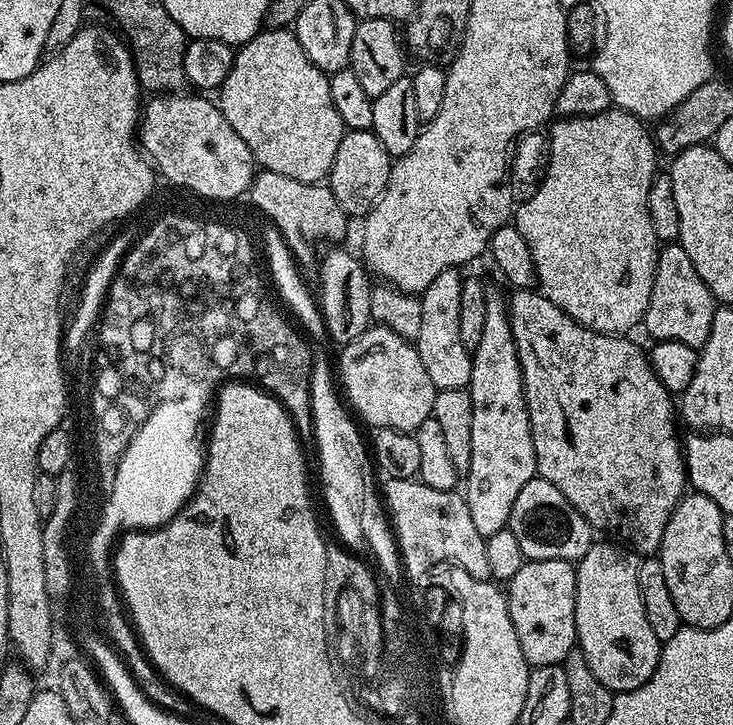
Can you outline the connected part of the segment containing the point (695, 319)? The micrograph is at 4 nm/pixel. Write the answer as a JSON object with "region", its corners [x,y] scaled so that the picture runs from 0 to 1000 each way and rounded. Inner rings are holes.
{"region":[[[926,334],[907,335],[895,350],[892,394],[887,400],[887,417],[879,429],[876,452],[889,462],[891,470],[930,472],[954,483],[960,479],[963,466],[969,466],[969,450],[978,423],[977,410],[971,407],[963,389],[952,383],[952,372],[947,372],[941,350],[936,350]]]}

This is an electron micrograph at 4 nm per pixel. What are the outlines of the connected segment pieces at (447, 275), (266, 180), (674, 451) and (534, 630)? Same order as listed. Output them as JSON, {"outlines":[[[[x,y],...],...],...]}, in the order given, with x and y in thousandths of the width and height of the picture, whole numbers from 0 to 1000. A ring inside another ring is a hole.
{"outlines":[[[[610,370],[592,383],[592,389],[587,389],[587,394],[581,394],[573,408],[576,455],[570,455],[565,473],[576,494],[576,505],[581,505],[581,516],[587,516],[587,527],[592,527],[598,538],[637,535],[641,527],[644,492],[640,481],[630,477],[630,461],[625,457],[625,426],[633,385],[623,371]]],[[[355,234],[344,246],[342,270],[345,279],[372,303],[372,310],[389,309],[393,313],[392,330],[402,343],[402,356],[411,366],[416,367],[431,353],[430,345],[420,342],[420,331],[464,334],[475,320],[476,299],[471,298],[467,284],[461,284],[461,273],[456,273],[446,252],[419,254],[401,246],[390,246],[385,240]]],[[[705,397],[697,404],[692,415],[693,437],[696,439],[696,455],[701,461],[701,477],[707,483],[707,499],[712,510],[712,527],[715,528],[715,548],[720,561],[720,581],[726,594],[726,608],[729,610],[729,626],[731,628],[731,650],[735,661],[750,665],[750,670],[761,670],[767,676],[767,687],[789,703],[799,714],[802,724],[814,735],[825,734],[825,741],[855,753],[864,763],[874,768],[888,767],[899,763],[903,737],[909,731],[909,720],[920,703],[920,698],[936,681],[940,672],[939,654],[933,650],[933,626],[930,622],[929,597],[922,597],[925,586],[925,563],[920,556],[918,542],[903,532],[903,527],[892,516],[889,498],[866,474],[857,469],[851,461],[831,461],[828,458],[812,458],[799,450],[794,450],[783,439],[778,439],[750,411],[742,408],[741,401],[726,397]]],[[[722,772],[690,803],[690,821],[696,858],[701,858],[701,874],[712,891],[712,902],[722,917],[738,921],[752,916],[768,917],[769,909],[787,892],[786,859],[783,858],[783,814],[786,786],[778,772]]]]}

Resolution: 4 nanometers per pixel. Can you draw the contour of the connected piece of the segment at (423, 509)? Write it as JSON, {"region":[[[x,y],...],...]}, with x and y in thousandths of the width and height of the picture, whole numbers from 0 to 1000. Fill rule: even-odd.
{"region":[[[525,661],[521,690],[540,735],[540,748],[548,783],[562,794],[578,794],[603,778],[623,778],[645,797],[671,800],[663,775],[663,741],[652,737],[641,716],[638,695],[626,677],[592,676],[592,670],[574,668],[572,661]]]}

